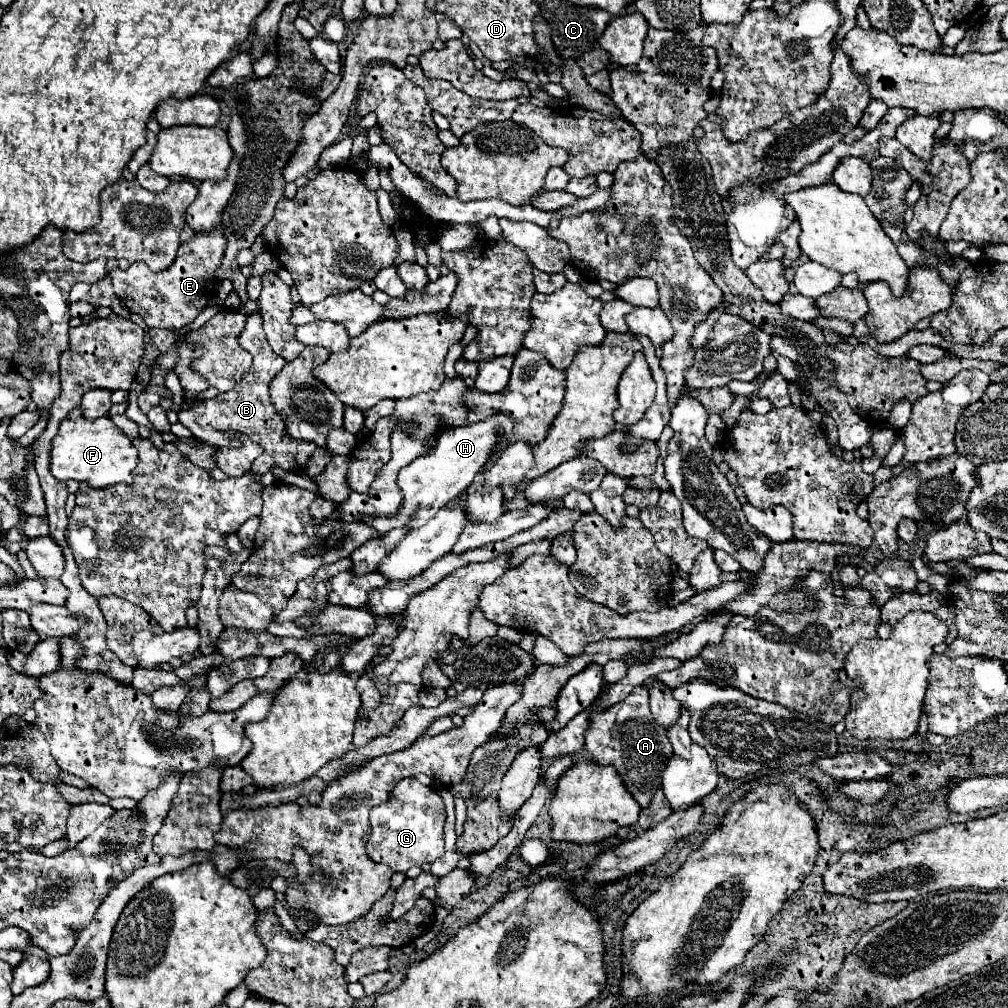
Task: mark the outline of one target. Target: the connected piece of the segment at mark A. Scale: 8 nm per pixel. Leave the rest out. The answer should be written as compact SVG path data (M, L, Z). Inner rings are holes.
M635 689L625 701L615 703L615 707L595 715L585 735L585 747L597 765L615 767L623 779L623 785L641 805L641 809L651 805L655 791L661 787L661 775L667 767L667 761L673 757L673 747L667 739L667 733L657 727L651 717L649 693L645 689Z

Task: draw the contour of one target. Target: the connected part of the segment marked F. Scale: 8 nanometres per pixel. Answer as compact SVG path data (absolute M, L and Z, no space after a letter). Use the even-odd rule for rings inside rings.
M99 417L93 421L85 419L63 419L59 433L51 443L51 465L49 471L59 481L85 481L93 489L103 489L115 483L131 483L133 469L137 465L137 451L131 439L109 419Z

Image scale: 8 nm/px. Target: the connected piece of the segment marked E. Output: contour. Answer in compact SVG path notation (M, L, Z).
M217 227L217 231L211 231L211 235L195 235L193 241L181 243L177 259L165 271L149 273L149 267L145 263L131 263L129 269L117 268L109 276L117 297L131 313L141 315L149 327L181 329L189 325L209 303L213 291L211 287L215 285L215 269L221 263L223 251L223 229Z

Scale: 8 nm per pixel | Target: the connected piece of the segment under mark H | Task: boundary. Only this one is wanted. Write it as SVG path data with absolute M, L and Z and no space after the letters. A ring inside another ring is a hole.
M493 413L491 417L471 423L467 427L451 427L441 432L441 435L437 436L437 445L431 455L419 457L399 471L399 487L405 491L399 513L393 517L367 517L363 521L371 523L371 527L383 533L397 527L423 527L439 511L439 507L443 507L443 503L447 503L449 499L459 495L459 491L465 491L471 485L475 475L495 455L501 435L511 433L513 427L515 421L511 417L507 417L505 413Z

